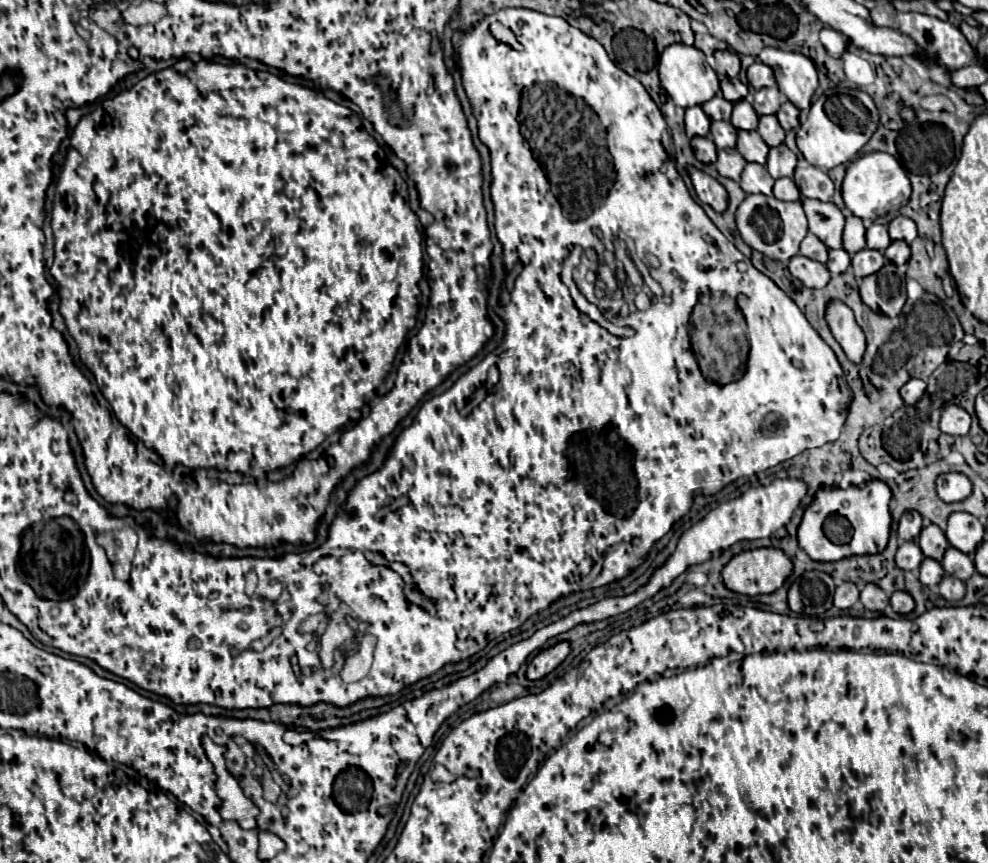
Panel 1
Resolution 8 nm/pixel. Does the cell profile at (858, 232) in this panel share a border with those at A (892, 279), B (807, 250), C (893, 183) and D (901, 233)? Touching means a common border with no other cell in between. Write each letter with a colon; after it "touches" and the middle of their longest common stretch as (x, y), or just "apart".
A: apart
B: apart
C: touches (855, 216)
D: apart

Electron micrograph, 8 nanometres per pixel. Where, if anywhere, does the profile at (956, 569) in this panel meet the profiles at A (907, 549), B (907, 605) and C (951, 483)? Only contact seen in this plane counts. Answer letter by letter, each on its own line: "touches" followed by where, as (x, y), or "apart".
A: apart
B: apart
C: apart

